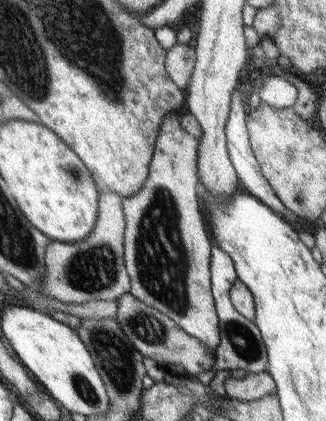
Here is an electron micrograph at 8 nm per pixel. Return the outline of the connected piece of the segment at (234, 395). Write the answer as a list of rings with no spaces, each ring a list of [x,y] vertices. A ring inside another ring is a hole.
[[[268,372],[249,373],[242,380],[227,378],[224,382],[226,395],[229,399],[235,399],[241,402],[259,400],[267,394],[276,392],[274,379]]]

